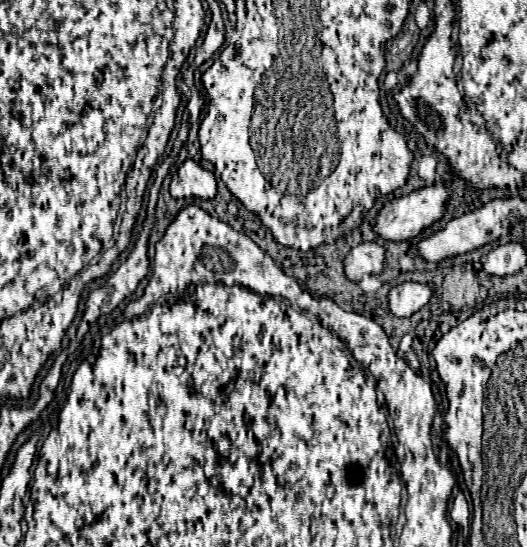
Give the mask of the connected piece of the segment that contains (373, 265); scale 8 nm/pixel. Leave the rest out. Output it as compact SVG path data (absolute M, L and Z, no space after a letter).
M376 241L372 243L360 243L354 247L348 257L346 257L346 277L352 281L362 281L366 275L380 275L386 265L386 249L378 245Z

